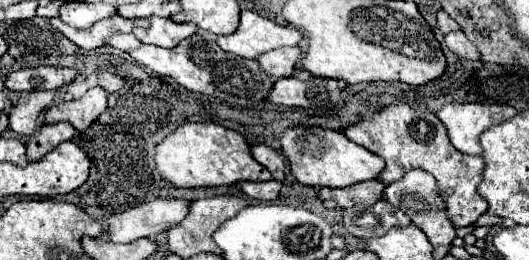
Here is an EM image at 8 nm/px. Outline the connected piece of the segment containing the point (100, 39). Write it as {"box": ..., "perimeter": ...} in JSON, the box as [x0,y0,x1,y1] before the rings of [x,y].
{"box":[51,16,149,50],"perimeter":[[[111,16],[107,20],[99,20],[87,30],[73,28],[73,26],[65,24],[61,18],[53,18],[51,24],[57,30],[61,30],[71,42],[75,42],[79,48],[85,48],[85,50],[93,50],[93,48],[103,46],[107,42],[107,38],[111,38],[117,32],[131,32],[135,26],[149,26],[147,20],[139,20],[139,18],[127,20],[123,16]]]}

